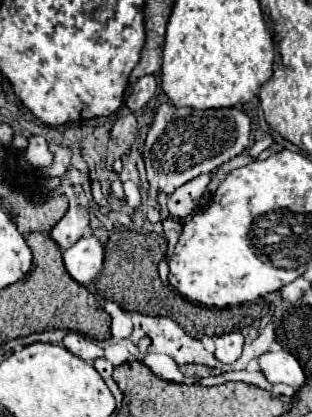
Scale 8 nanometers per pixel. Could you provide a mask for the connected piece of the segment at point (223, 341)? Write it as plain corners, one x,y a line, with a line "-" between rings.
234,331
234,333
226,333
226,335
220,335
214,339
216,341
216,359
222,361
222,363
234,363
240,355
242,355
242,345
244,345
244,337
240,331

